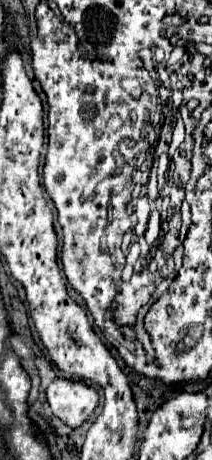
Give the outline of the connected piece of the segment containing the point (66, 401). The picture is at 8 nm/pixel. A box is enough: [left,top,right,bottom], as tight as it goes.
[46,378,98,428]

